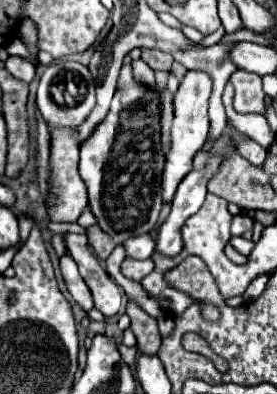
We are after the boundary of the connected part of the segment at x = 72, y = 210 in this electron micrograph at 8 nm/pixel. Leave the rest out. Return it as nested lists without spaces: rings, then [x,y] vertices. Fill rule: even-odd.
[[[52,129],[52,203],[50,203],[50,219],[62,223],[74,223],[80,213],[88,207],[86,185],[78,175],[78,141],[72,135],[72,129]]]

